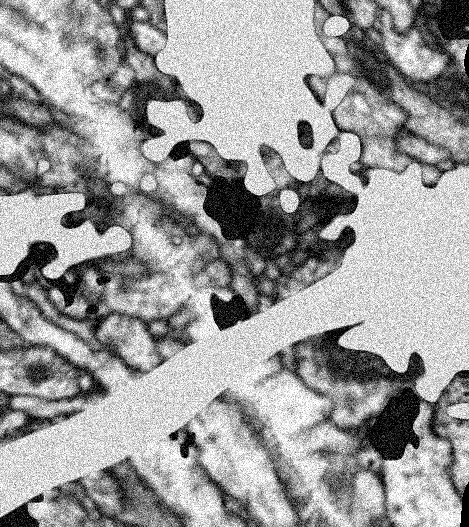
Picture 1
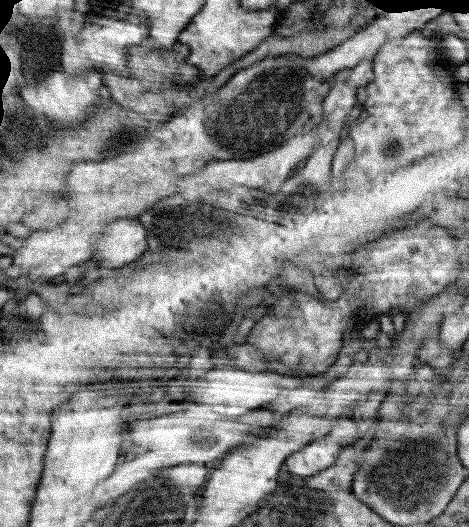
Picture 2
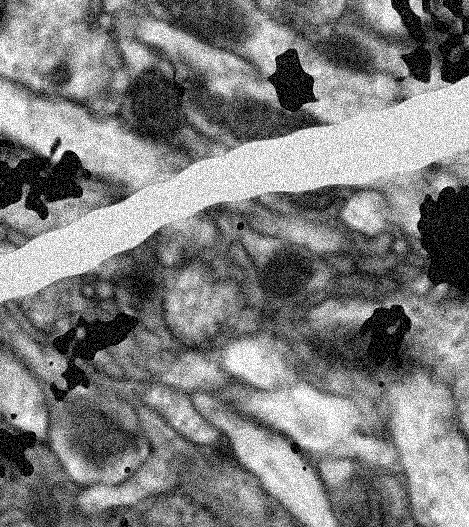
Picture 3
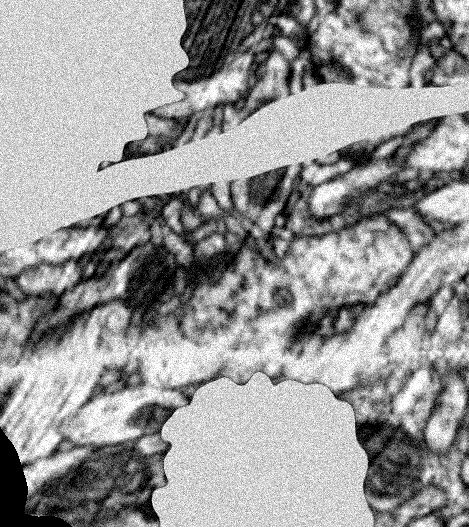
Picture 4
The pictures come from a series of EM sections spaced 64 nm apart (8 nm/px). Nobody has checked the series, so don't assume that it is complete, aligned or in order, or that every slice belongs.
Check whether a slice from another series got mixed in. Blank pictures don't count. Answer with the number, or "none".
none

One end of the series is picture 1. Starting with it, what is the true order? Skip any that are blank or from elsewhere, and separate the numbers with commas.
1, 3, 2, 4

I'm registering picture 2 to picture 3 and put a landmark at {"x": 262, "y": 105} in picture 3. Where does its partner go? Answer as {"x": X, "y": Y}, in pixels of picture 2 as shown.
{"x": 203, "y": 200}

